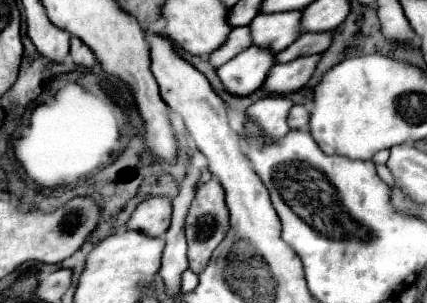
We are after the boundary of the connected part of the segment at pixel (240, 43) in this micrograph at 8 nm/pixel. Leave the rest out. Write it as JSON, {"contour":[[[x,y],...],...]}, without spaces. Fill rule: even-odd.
{"contour":[[[237,27],[229,33],[229,39],[225,39],[225,43],[213,51],[213,55],[207,55],[207,61],[219,69],[223,63],[227,63],[229,59],[233,59],[237,53],[241,53],[243,49],[247,49],[251,45],[251,37],[249,37],[249,27]]]}

